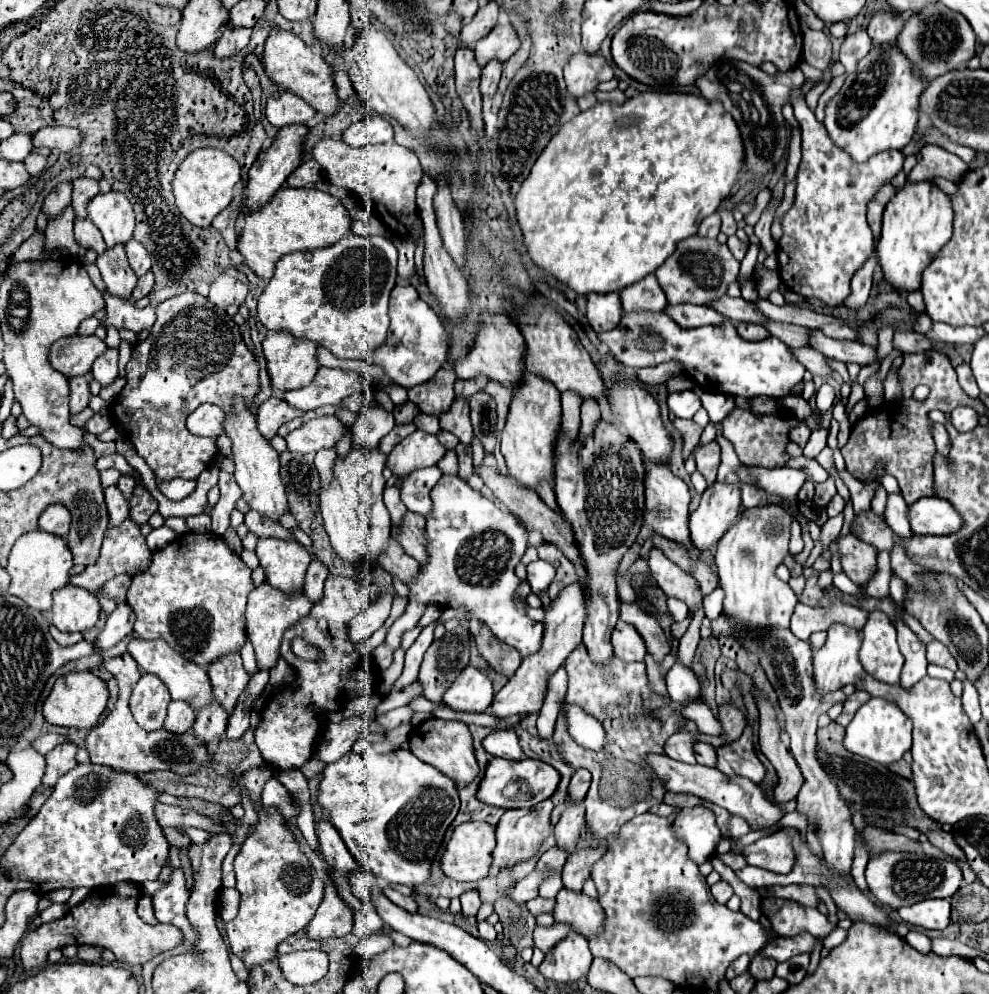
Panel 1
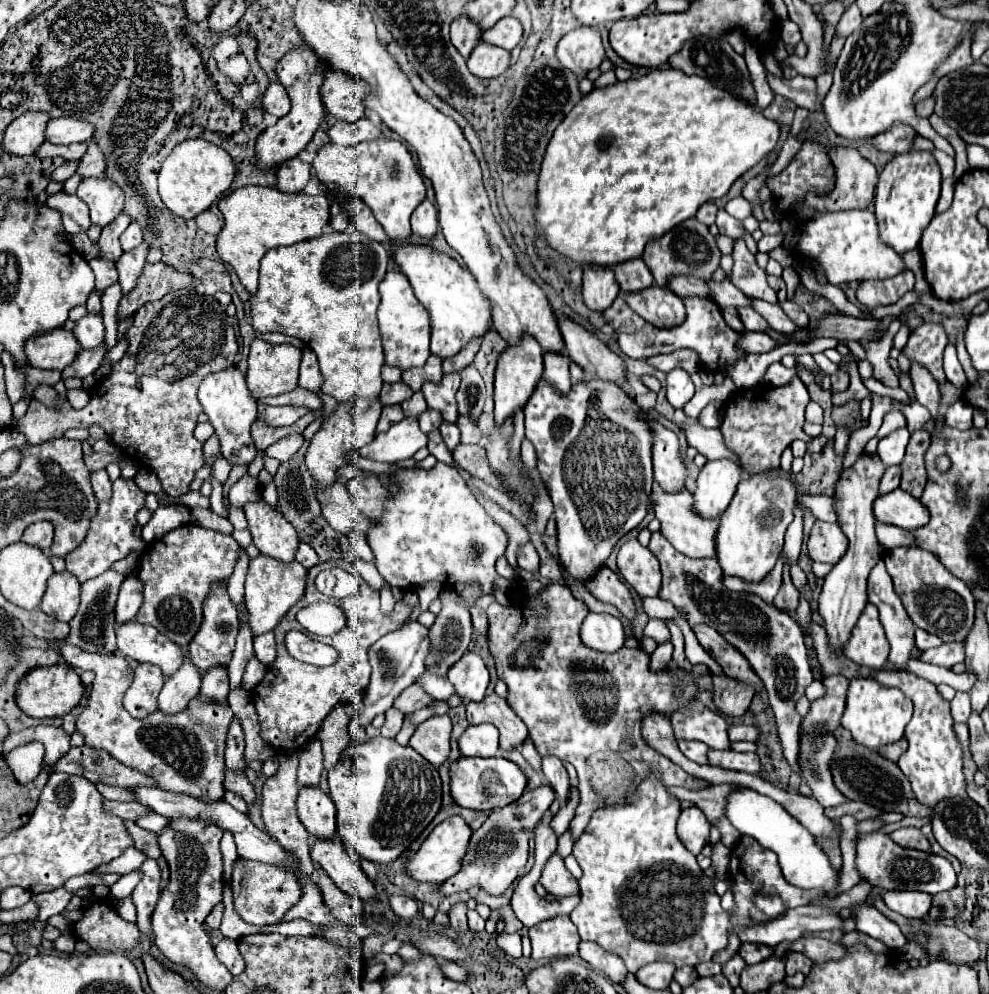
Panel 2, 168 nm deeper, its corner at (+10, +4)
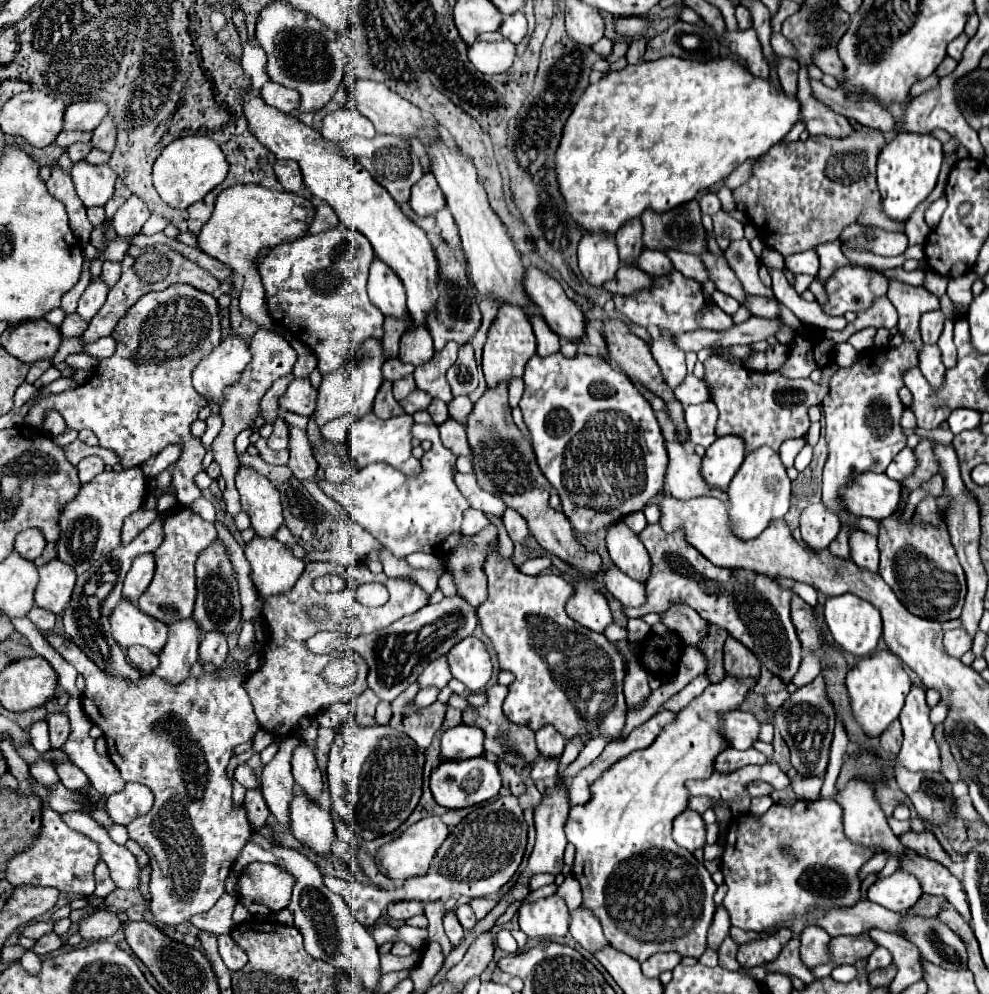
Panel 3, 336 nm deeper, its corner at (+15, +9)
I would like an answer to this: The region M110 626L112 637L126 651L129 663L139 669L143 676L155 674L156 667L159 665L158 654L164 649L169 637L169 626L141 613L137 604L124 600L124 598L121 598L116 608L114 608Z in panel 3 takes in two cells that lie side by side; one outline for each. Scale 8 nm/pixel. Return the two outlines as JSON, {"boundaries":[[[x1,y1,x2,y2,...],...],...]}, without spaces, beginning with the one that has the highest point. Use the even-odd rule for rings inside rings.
{"boundaries":[[[120,599,110,619,112,637,123,650,142,646,158,655,169,637,169,626,141,613,137,604]],[[133,646,126,650,127,660,133,667,139,669,143,676,155,674,159,665,158,655,153,654,150,649,142,646]]]}

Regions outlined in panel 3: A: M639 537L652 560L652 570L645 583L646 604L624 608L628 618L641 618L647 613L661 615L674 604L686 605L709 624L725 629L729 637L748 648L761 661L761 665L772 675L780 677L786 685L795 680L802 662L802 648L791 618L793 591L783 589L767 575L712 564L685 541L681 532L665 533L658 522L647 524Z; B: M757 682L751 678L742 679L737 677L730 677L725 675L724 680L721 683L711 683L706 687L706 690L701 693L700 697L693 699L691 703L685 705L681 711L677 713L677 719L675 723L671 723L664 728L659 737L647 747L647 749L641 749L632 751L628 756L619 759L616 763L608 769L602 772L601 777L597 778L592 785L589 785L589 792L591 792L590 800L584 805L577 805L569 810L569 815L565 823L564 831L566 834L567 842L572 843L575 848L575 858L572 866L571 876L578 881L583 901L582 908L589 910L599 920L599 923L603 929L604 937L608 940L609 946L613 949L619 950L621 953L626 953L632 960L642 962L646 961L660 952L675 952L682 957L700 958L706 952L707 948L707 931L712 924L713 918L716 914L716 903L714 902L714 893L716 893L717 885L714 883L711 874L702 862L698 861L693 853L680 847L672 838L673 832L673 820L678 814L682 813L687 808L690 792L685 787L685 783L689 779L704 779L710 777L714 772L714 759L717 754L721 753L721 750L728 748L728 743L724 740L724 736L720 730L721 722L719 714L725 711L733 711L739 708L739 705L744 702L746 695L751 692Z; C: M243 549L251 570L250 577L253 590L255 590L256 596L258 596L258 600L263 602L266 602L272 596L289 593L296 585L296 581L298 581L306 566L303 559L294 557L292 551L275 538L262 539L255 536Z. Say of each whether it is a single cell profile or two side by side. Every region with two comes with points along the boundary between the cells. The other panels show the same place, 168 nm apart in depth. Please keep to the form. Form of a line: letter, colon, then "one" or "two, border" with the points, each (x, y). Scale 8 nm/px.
A: one
B: one
C: one

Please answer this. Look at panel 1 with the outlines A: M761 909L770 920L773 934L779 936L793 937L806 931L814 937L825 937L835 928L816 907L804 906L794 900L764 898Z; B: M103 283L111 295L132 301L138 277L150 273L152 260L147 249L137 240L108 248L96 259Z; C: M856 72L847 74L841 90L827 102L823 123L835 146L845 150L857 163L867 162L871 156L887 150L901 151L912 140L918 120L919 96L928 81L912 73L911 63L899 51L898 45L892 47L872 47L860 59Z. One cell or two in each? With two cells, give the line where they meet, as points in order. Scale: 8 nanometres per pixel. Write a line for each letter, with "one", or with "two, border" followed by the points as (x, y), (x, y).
A: one
B: two, border (124, 245), (127, 263), (137, 277)
C: one

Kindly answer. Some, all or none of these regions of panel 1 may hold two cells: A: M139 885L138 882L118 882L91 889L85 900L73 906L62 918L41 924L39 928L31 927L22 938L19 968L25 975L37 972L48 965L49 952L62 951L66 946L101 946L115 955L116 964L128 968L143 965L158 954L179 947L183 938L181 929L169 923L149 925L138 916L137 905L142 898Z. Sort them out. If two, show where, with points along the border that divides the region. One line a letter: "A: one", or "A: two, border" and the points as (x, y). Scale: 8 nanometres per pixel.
A: one

